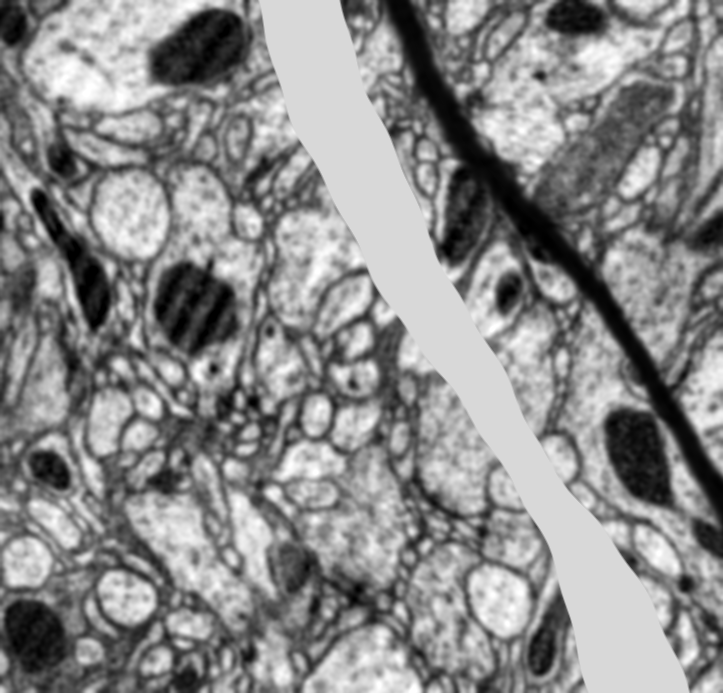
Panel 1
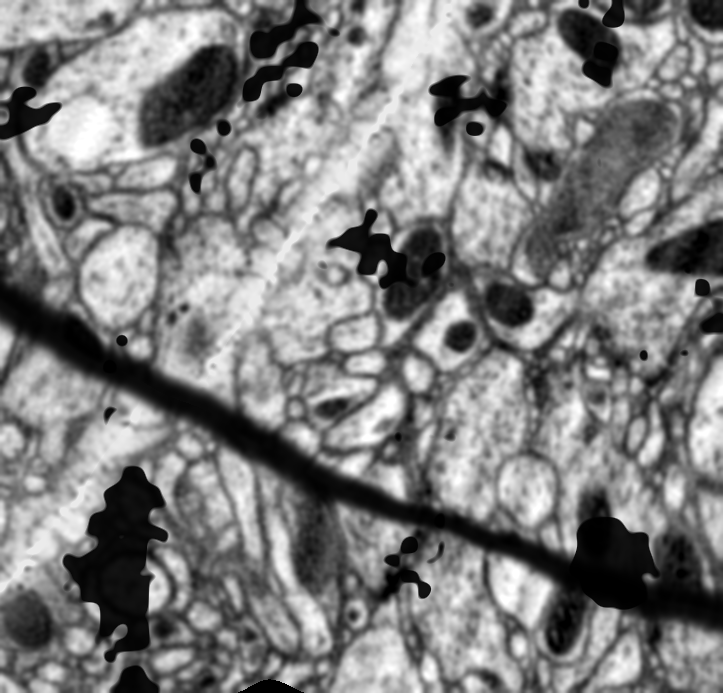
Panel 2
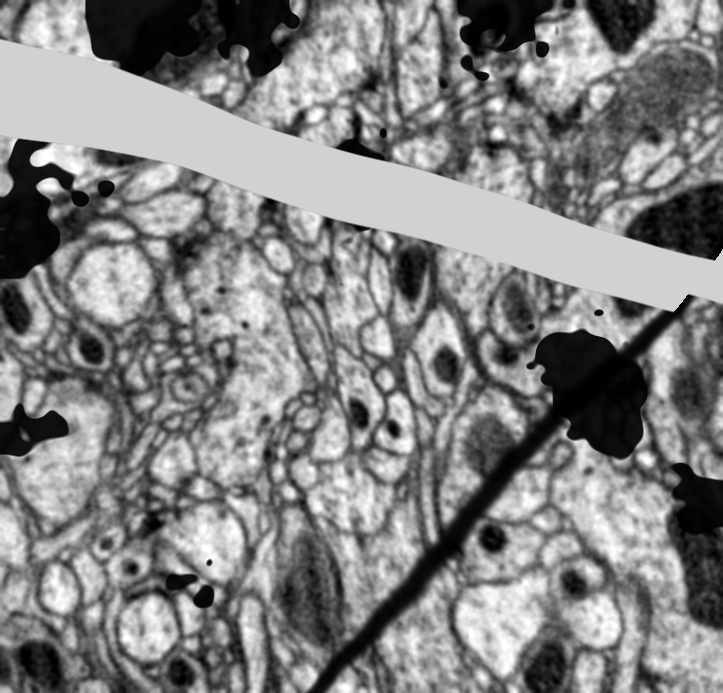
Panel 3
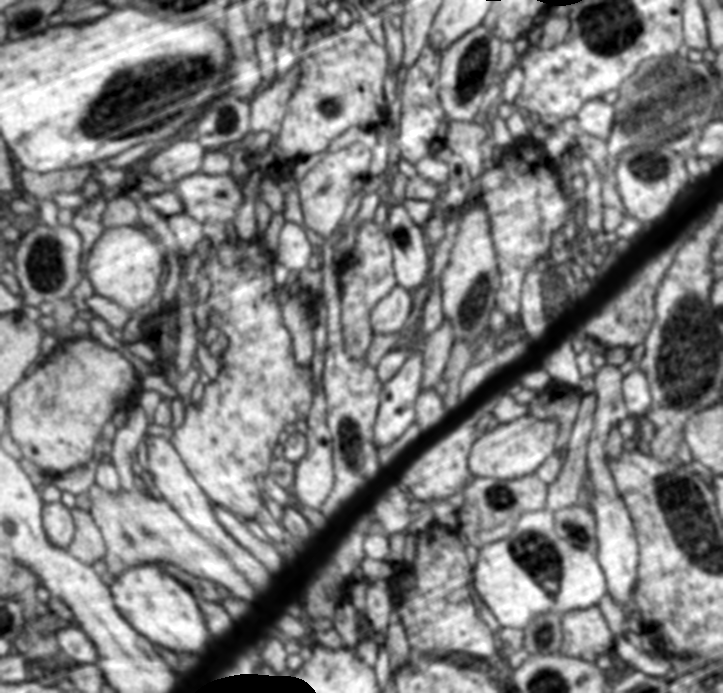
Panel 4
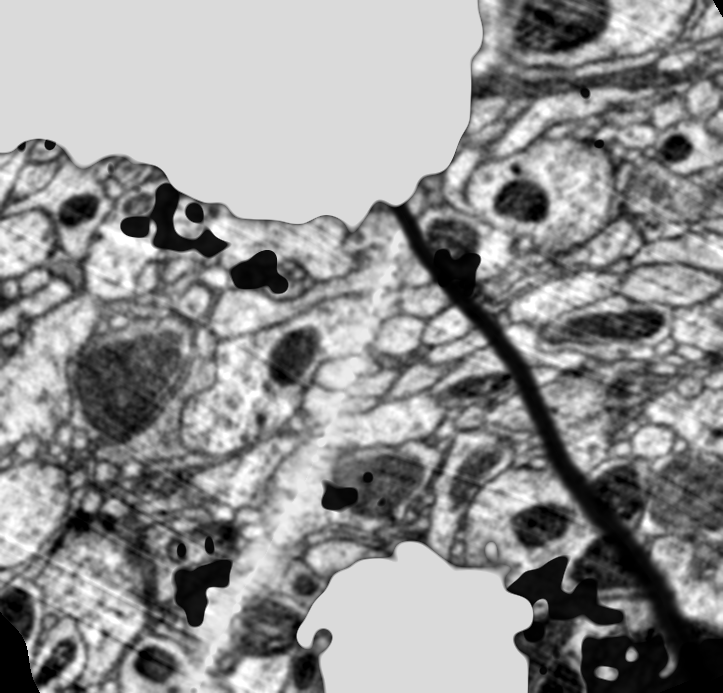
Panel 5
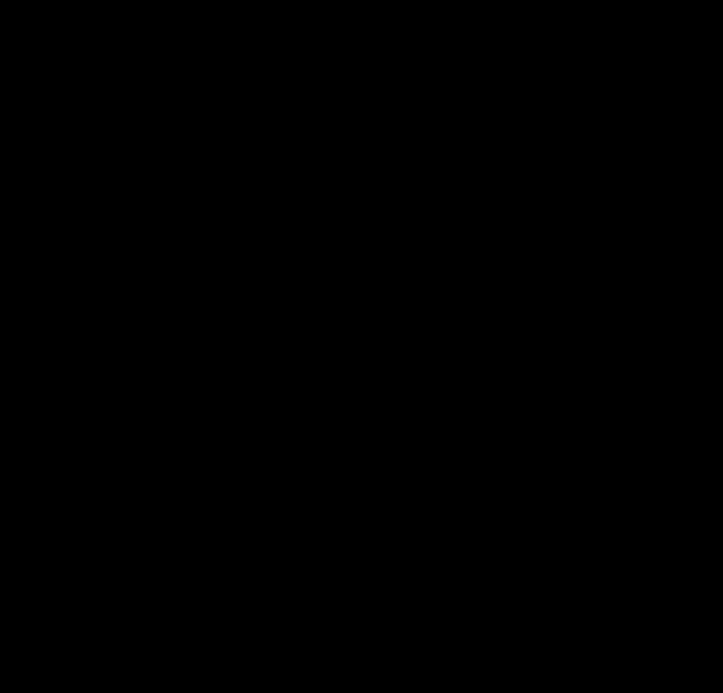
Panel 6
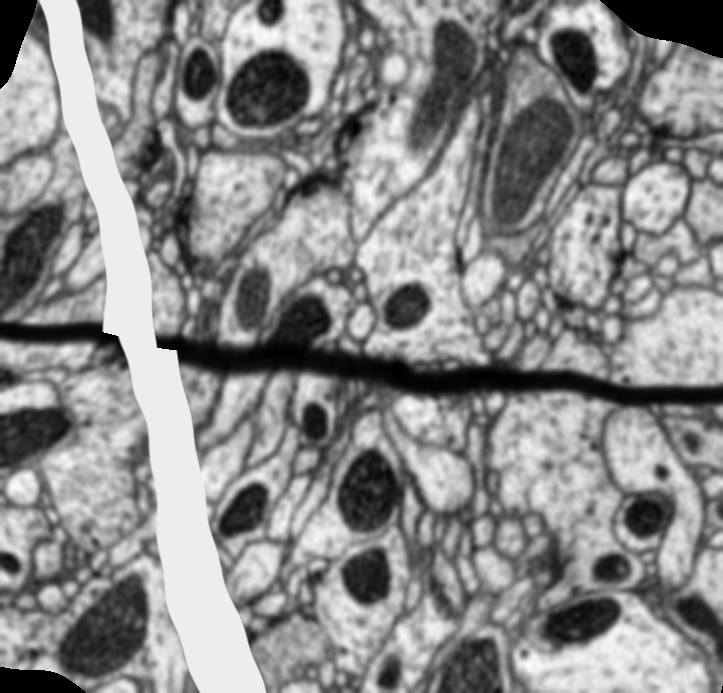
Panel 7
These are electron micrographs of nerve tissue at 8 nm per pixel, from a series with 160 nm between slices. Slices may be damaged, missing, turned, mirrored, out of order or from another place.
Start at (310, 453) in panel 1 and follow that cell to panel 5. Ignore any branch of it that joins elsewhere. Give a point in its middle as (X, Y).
(395, 422)

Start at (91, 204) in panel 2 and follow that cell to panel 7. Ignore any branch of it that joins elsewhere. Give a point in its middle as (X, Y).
(445, 481)

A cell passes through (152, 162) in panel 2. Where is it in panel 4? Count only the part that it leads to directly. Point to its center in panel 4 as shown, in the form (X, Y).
(182, 159)

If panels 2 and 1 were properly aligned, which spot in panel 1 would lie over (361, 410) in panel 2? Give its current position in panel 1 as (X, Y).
(355, 404)

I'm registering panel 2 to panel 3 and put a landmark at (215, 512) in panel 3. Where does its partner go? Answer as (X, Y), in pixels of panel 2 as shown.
(197, 478)

